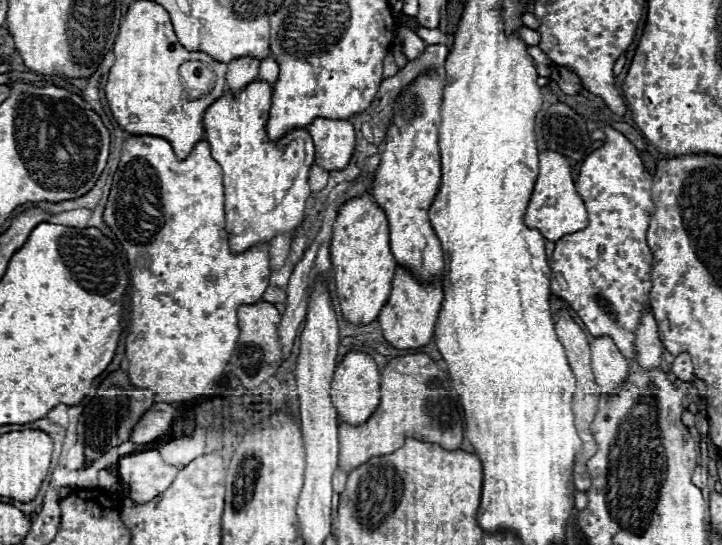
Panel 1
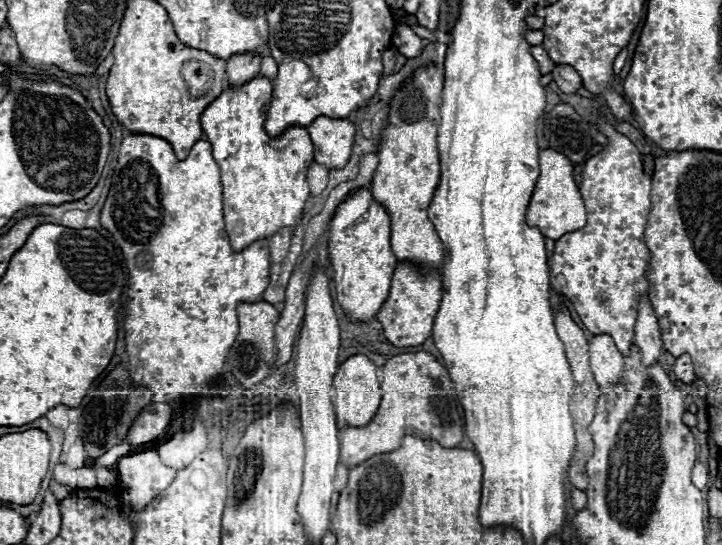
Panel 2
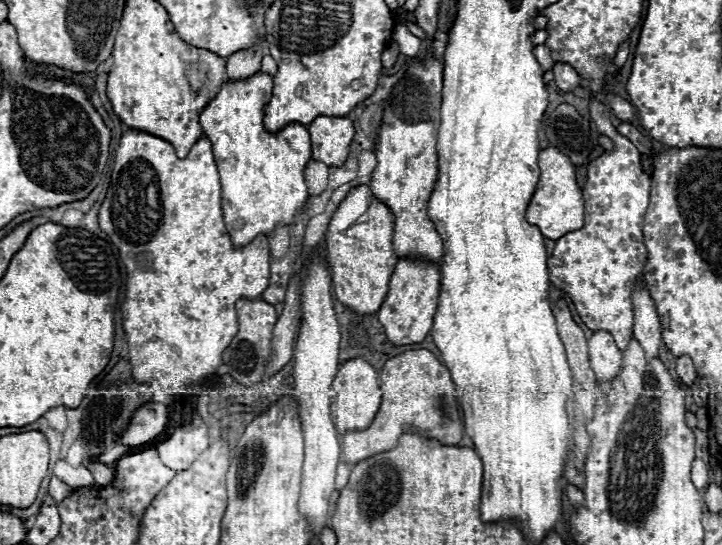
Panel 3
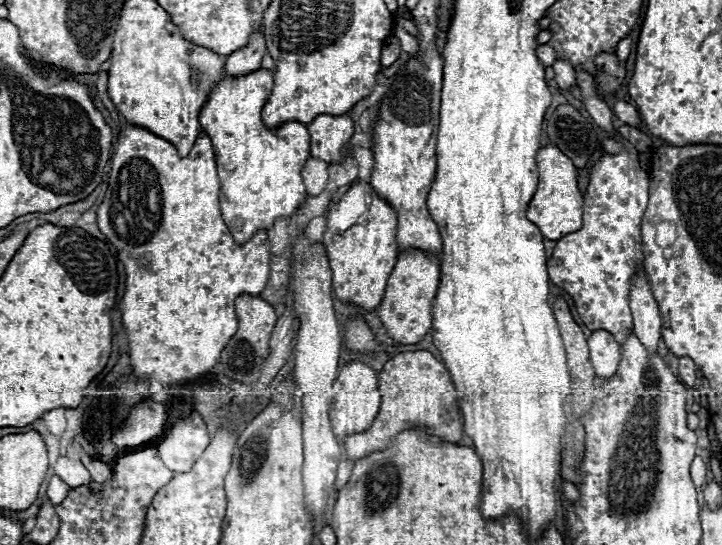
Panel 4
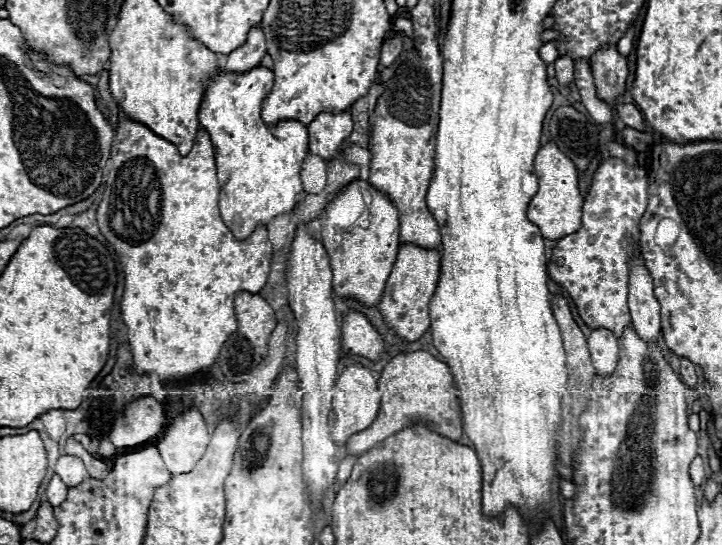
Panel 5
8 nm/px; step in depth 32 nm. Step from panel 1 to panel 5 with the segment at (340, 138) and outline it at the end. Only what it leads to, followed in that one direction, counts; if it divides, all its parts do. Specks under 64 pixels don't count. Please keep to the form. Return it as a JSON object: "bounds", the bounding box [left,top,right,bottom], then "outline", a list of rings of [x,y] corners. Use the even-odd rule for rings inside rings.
{"bounds":[310,110,352,160],"outline":[[[348,110],[344,112],[320,112],[310,124],[310,152],[322,156],[324,160],[332,160],[340,156],[344,140],[352,132],[352,116]]]}

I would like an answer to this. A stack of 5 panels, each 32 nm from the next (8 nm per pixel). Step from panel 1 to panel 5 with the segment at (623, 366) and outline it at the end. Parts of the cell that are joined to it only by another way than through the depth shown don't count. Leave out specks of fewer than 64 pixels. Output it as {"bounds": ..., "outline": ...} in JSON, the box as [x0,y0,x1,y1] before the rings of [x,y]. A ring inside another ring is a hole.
{"bounds":[588,328,618,374],"outline":[[[594,328],[588,336],[588,348],[592,356],[592,364],[596,372],[610,374],[618,362],[618,342],[612,330],[608,328]]]}

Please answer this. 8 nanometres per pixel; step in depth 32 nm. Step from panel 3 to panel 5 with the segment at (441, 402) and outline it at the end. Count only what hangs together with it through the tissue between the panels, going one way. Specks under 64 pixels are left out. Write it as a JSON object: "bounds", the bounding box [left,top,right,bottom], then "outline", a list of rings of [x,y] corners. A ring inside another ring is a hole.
{"bounds":[348,352,462,456],"outline":[[[410,352],[400,354],[386,364],[378,380],[380,390],[380,412],[370,428],[348,438],[348,454],[360,456],[372,446],[384,442],[394,432],[402,430],[410,422],[424,422],[438,434],[444,434],[450,440],[458,440],[462,434],[462,410],[458,404],[458,390],[452,378],[450,368],[436,360],[430,352]]]}

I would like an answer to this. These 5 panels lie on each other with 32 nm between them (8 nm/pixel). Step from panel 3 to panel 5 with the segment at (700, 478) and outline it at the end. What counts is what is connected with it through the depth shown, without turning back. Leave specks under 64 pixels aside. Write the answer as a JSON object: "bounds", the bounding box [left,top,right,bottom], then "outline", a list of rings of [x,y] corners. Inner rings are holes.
{"bounds":[690,456,706,484],"outline":[[[696,456],[696,460],[692,462],[690,476],[692,476],[694,484],[702,484],[706,480],[706,468],[704,468],[704,460],[700,456]]]}

